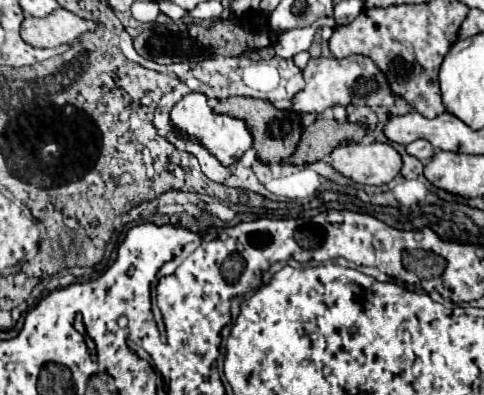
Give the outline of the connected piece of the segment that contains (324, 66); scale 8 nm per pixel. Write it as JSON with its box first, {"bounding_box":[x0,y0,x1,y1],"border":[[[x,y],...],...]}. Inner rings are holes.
{"bounding_box":[292,56,396,114],"border":[[[348,56],[344,60],[336,58],[312,58],[306,68],[302,70],[306,86],[292,98],[292,112],[296,114],[322,114],[332,106],[390,106],[394,104],[396,96],[388,90],[388,82],[384,74],[372,64],[366,56]]]}

